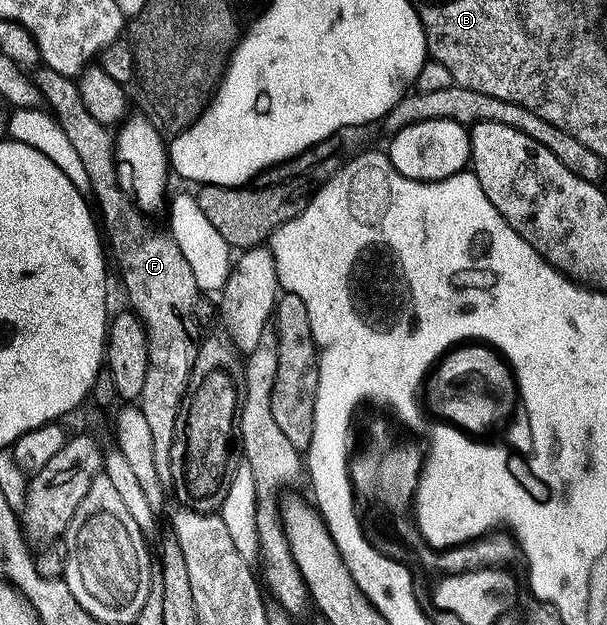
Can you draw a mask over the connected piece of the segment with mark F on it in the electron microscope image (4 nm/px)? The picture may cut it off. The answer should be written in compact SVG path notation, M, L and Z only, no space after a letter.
M50 70L36 71L33 80L39 83L39 92L47 99L46 107L58 120L61 130L81 158L88 175L88 189L101 219L106 245L119 267L119 276L123 279L123 288L131 303L128 304L130 311L139 317L147 332L149 366L145 370L145 386L141 386L137 406L145 414L153 438L153 466L157 466L157 478L160 485L170 485L171 451L177 414L187 389L189 374L193 370L197 347L195 295L199 296L201 291L175 237L166 231L158 232L147 221L150 220L148 213L136 206L124 185L119 183L112 129L97 122L97 118L85 110L78 83L70 76Z

